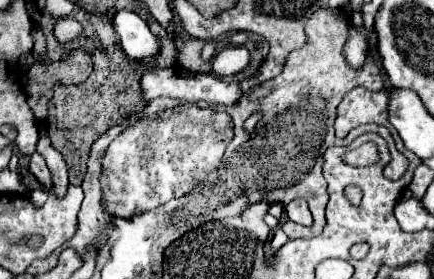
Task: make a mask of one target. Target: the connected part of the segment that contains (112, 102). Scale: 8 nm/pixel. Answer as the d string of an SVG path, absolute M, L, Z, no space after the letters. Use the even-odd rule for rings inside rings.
M81 19L83 25L83 35L73 41L75 47L81 47L85 51L93 51L93 71L87 81L79 85L56 85L54 95L49 101L49 115L47 115L47 129L51 135L53 147L63 155L67 167L69 167L69 183L71 185L81 185L83 175L87 171L87 159L89 159L89 149L95 143L99 135L103 135L109 127L121 123L121 119L139 113L143 109L143 97L141 97L141 87L139 87L139 75L145 67L155 67L157 59L159 63L173 63L175 65L175 45L167 37L167 31L163 29L163 47L159 57L149 57L145 61L133 61L131 57L125 57L125 51L121 49L119 37L113 31L111 19ZM65 139L73 139L73 155L71 147L65 147Z

